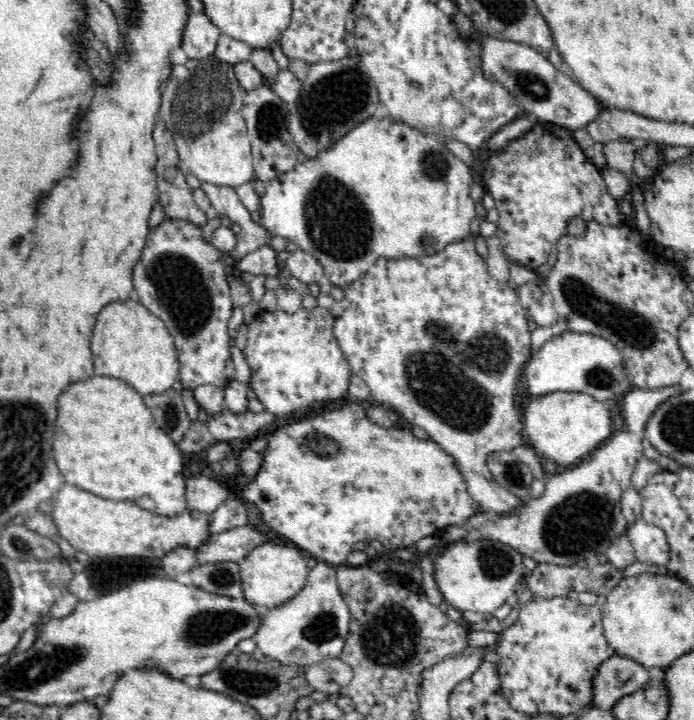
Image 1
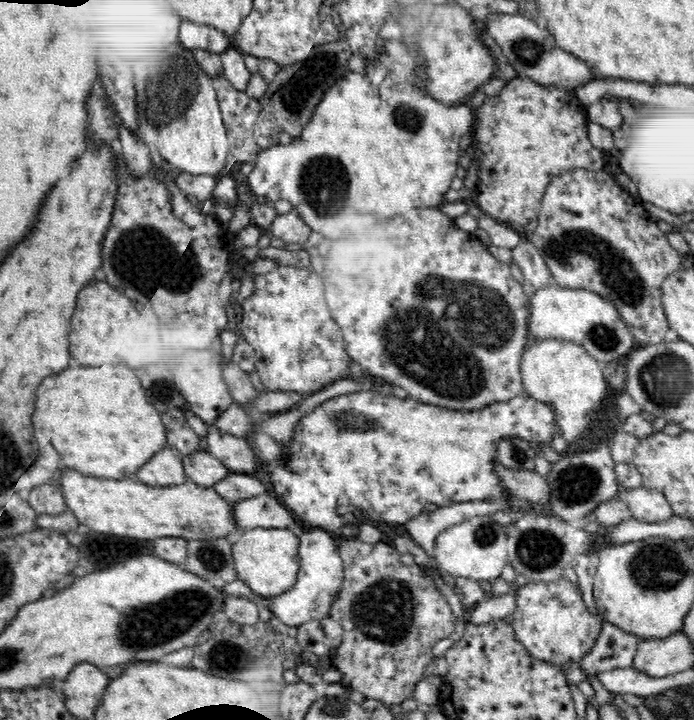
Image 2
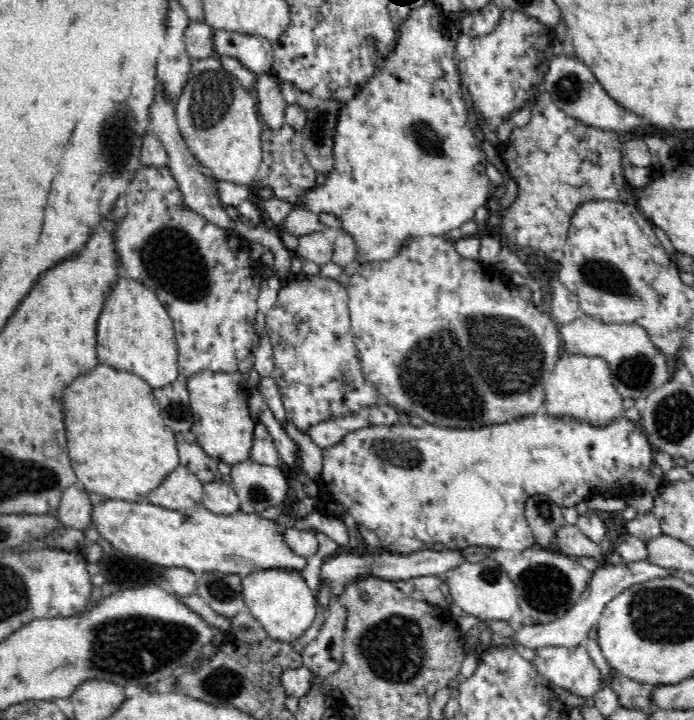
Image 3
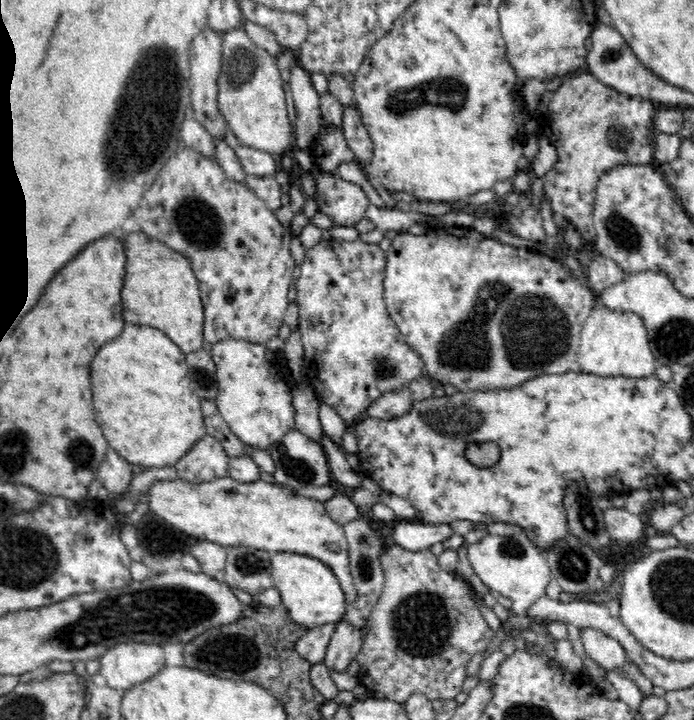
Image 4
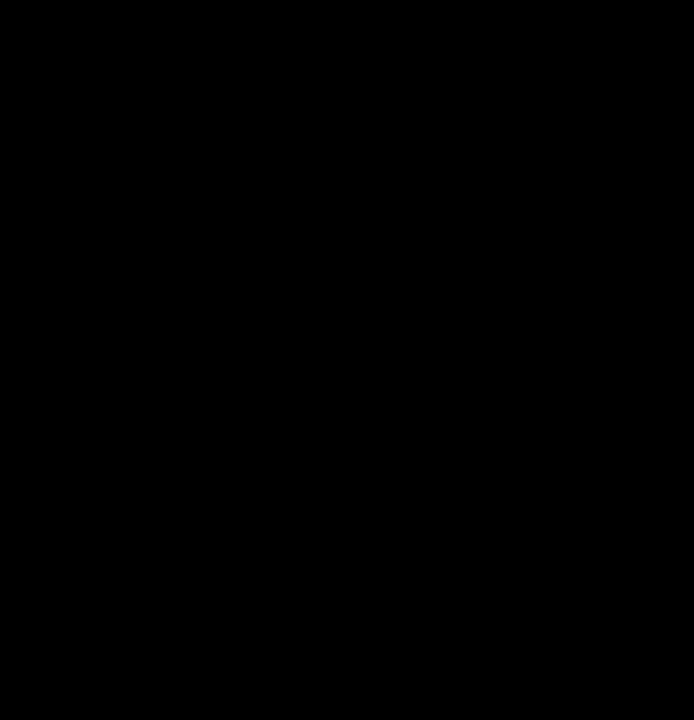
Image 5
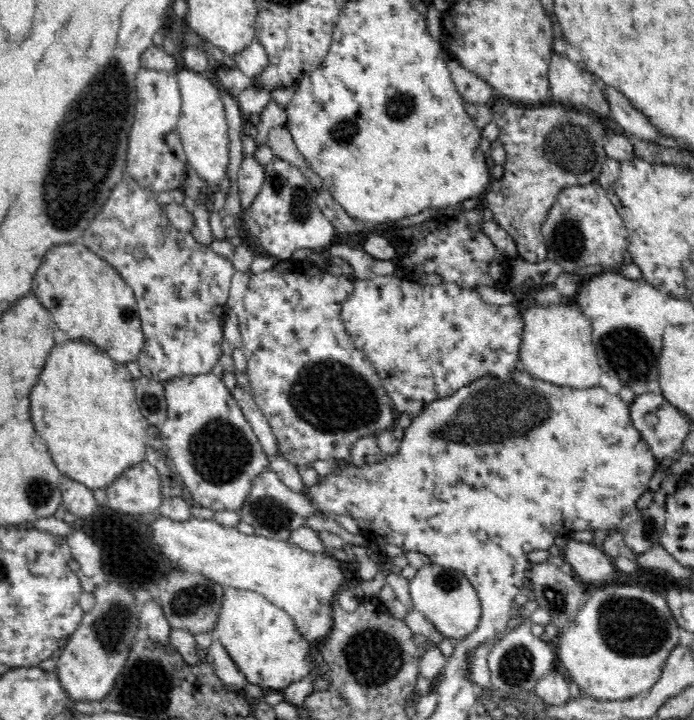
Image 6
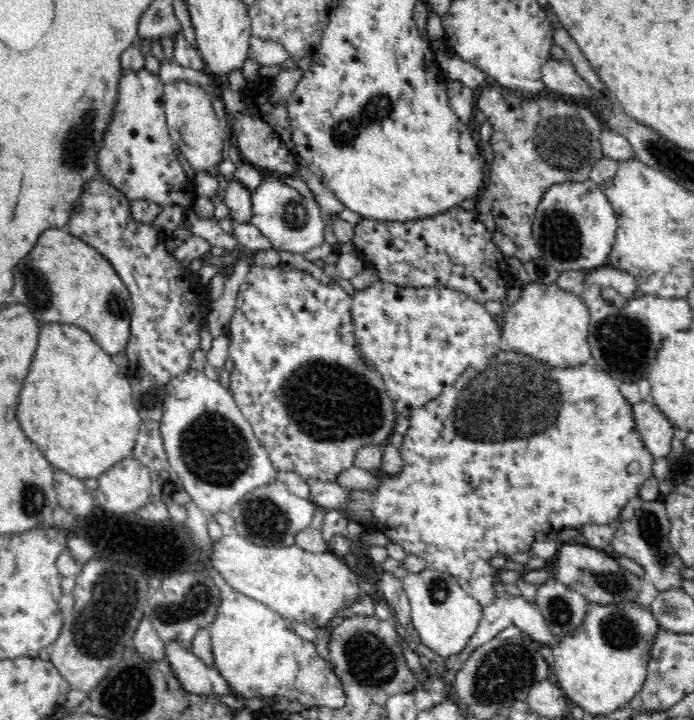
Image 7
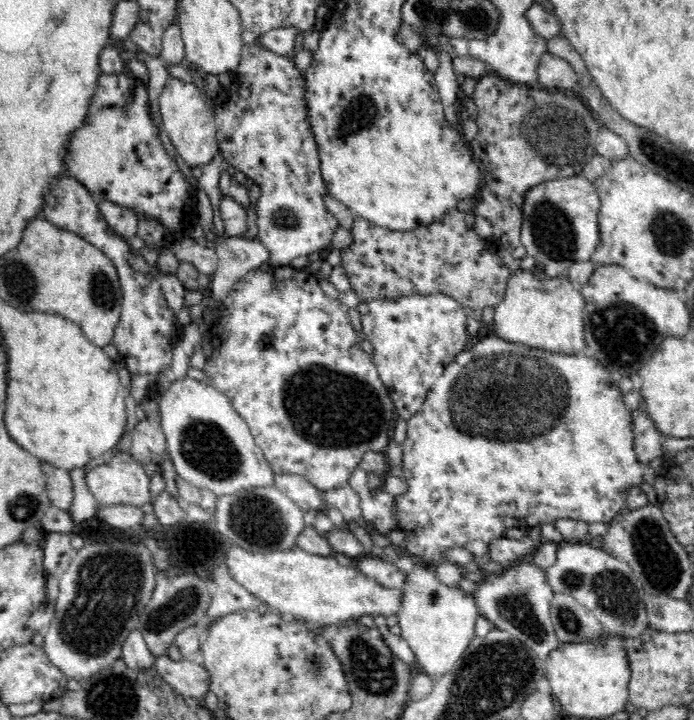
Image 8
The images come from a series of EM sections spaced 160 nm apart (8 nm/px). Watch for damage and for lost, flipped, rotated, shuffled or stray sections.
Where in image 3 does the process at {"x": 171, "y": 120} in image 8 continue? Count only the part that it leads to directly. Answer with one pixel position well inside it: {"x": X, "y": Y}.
{"x": 220, "y": 121}

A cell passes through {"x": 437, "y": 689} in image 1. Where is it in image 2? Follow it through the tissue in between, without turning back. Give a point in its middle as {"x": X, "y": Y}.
{"x": 492, "y": 609}

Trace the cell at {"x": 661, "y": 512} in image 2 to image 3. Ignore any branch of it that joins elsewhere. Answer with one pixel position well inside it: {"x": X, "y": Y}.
{"x": 668, "y": 553}

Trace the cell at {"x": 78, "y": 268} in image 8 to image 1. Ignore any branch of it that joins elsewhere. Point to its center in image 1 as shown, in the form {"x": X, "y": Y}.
{"x": 130, "y": 342}

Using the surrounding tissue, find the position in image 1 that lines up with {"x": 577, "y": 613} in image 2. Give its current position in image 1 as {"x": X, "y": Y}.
{"x": 572, "y": 651}

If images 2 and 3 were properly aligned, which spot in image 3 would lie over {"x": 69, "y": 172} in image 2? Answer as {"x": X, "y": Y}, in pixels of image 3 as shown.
{"x": 112, "y": 179}

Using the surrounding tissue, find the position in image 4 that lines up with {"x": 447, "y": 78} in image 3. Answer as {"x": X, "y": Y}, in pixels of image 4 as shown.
{"x": 486, "y": 49}

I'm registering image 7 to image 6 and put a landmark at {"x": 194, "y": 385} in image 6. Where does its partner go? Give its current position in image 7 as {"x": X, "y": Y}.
{"x": 194, "y": 385}

